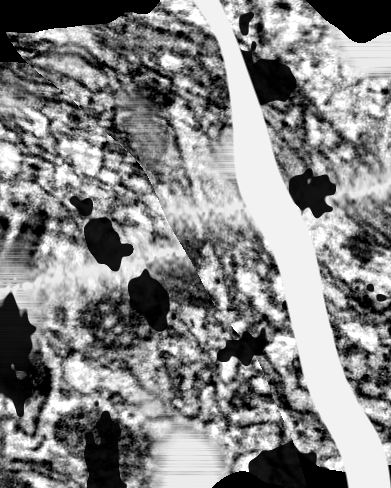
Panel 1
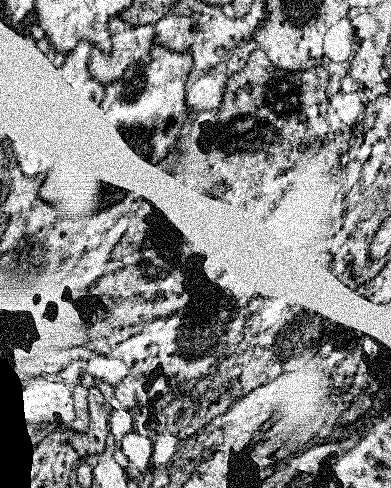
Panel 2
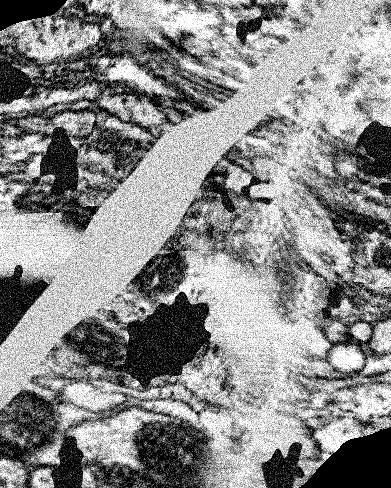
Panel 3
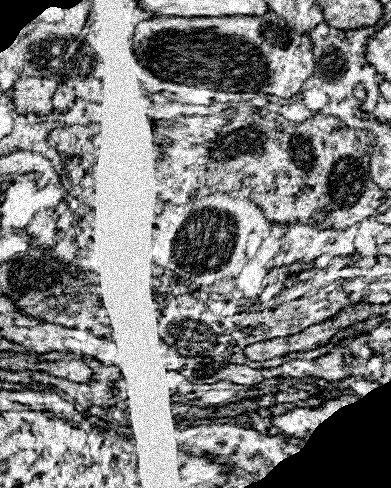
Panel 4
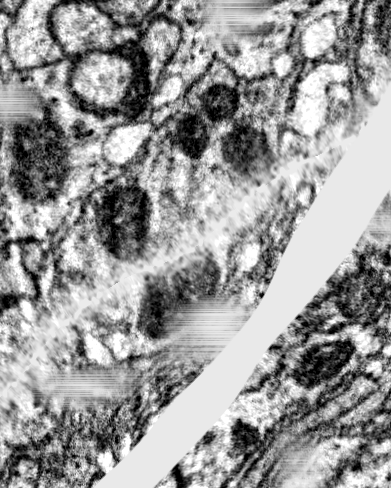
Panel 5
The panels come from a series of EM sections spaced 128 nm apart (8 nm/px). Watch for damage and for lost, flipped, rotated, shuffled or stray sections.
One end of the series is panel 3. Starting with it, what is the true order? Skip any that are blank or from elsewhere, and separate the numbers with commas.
3, 4, 2, 1, 5

